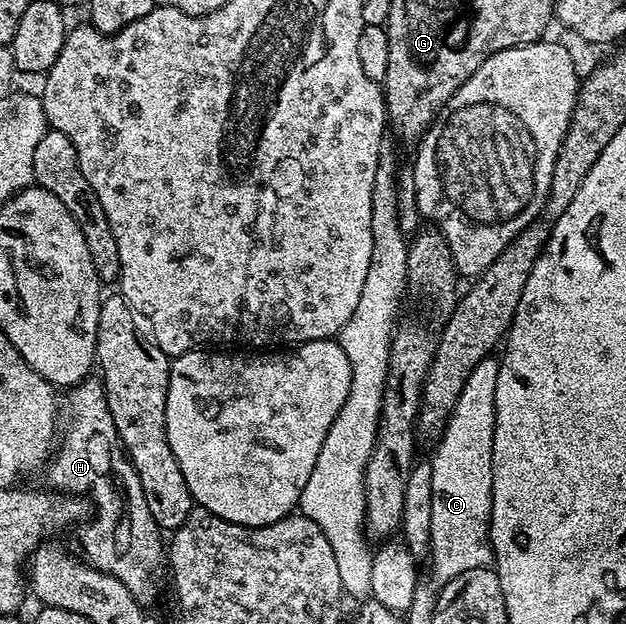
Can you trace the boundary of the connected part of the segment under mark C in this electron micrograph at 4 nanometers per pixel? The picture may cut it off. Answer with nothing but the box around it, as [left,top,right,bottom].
[430,360,500,582]

